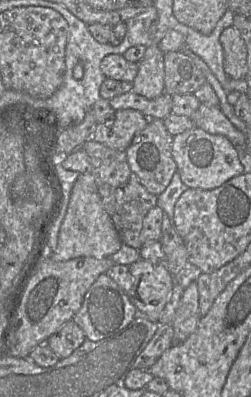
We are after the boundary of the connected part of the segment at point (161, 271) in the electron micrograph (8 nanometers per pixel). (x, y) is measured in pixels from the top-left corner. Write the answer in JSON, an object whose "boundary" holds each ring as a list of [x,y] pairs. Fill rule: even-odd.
{"boundary":[[[139,259],[129,265],[133,279],[131,300],[138,312],[158,322],[174,286],[174,276],[165,264]]]}

